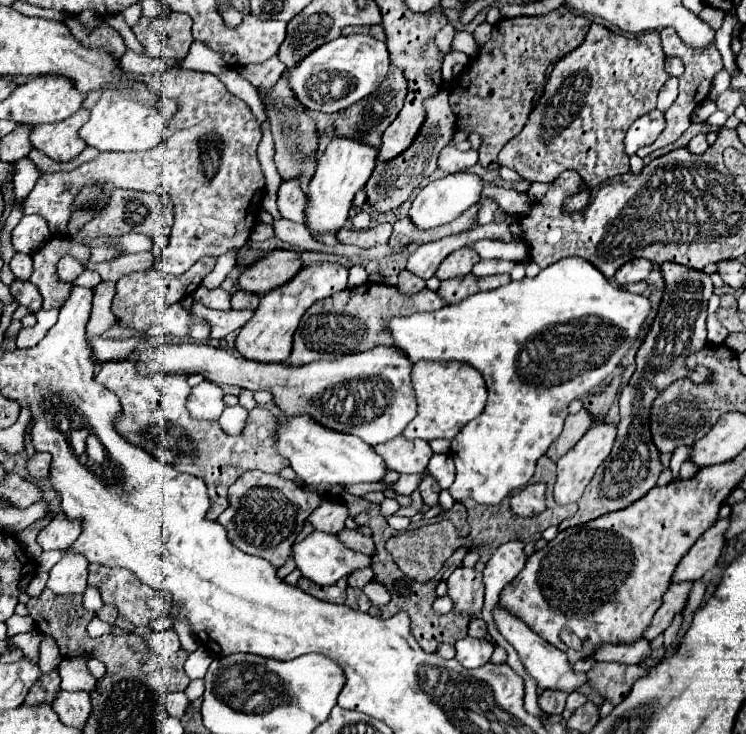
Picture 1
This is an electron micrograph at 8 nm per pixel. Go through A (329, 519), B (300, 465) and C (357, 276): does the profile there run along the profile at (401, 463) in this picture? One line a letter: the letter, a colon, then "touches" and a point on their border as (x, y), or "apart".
A: apart
B: touches (381, 456)
C: apart

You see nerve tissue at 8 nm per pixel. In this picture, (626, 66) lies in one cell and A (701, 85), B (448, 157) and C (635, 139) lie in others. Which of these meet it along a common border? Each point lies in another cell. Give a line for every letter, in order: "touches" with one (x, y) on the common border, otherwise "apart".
A: touches (661, 45)
B: apart
C: touches (628, 129)

